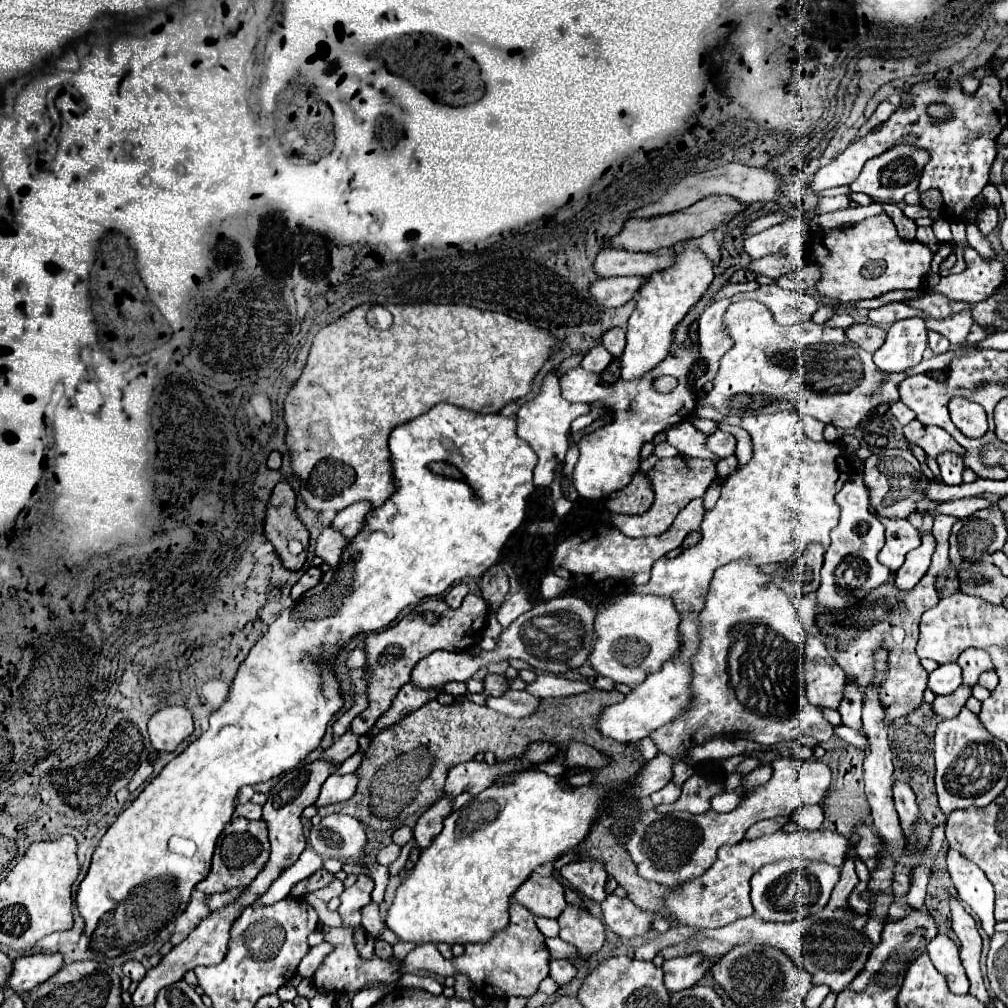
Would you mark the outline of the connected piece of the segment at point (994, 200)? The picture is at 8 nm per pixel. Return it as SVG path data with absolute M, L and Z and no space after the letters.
M988 183L981 193L987 202L987 206L998 208L1001 205L1000 193L994 184Z

